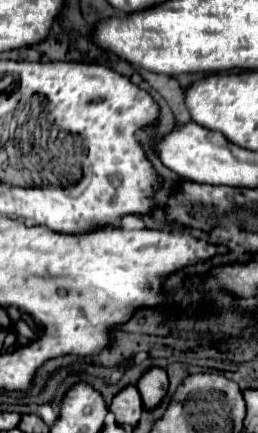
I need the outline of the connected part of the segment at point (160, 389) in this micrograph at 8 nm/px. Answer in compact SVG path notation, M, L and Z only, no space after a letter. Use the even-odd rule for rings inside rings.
M151 369L147 371L139 385L137 385L139 393L141 393L141 399L143 399L143 405L145 409L153 411L155 407L159 407L159 403L163 401L167 389L169 389L169 379L167 379L167 373L163 369Z

